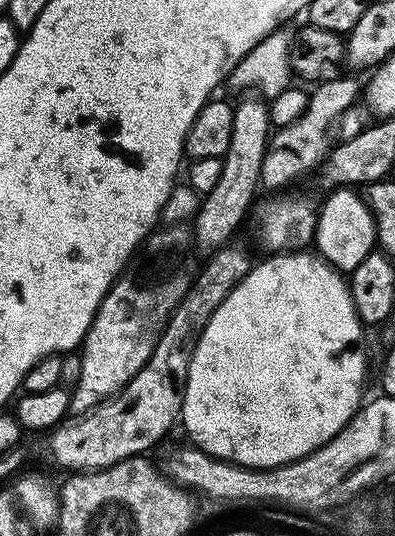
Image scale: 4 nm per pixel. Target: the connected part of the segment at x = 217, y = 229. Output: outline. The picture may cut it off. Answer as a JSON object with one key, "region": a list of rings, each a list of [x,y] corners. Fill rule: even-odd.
{"region":[[[256,95],[241,101],[244,102],[240,106],[237,104],[232,114],[232,142],[230,151],[222,159],[222,180],[218,187],[214,187],[214,191],[210,191],[203,198],[204,206],[196,217],[196,225],[194,224],[194,245],[204,255],[214,254],[231,242],[228,240],[243,227],[256,196],[262,193],[260,176],[268,154],[270,138],[274,133],[270,105],[267,100]]]}

